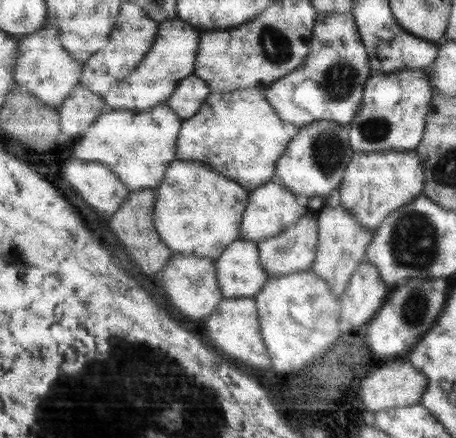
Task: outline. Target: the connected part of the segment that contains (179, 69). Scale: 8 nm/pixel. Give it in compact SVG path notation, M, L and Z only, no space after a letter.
M177 17L158 23L158 33L150 49L126 79L116 85L108 85L101 94L106 107L112 110L144 111L152 106L164 104L172 95L176 84L192 73L194 57L197 52L199 35L191 25L186 25Z

